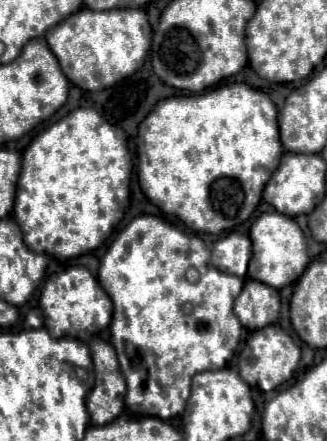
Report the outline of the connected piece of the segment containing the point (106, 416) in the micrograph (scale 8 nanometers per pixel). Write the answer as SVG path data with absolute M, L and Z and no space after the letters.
M94 339L90 351L96 369L96 385L88 397L88 413L92 425L106 425L122 413L126 381L110 343Z

